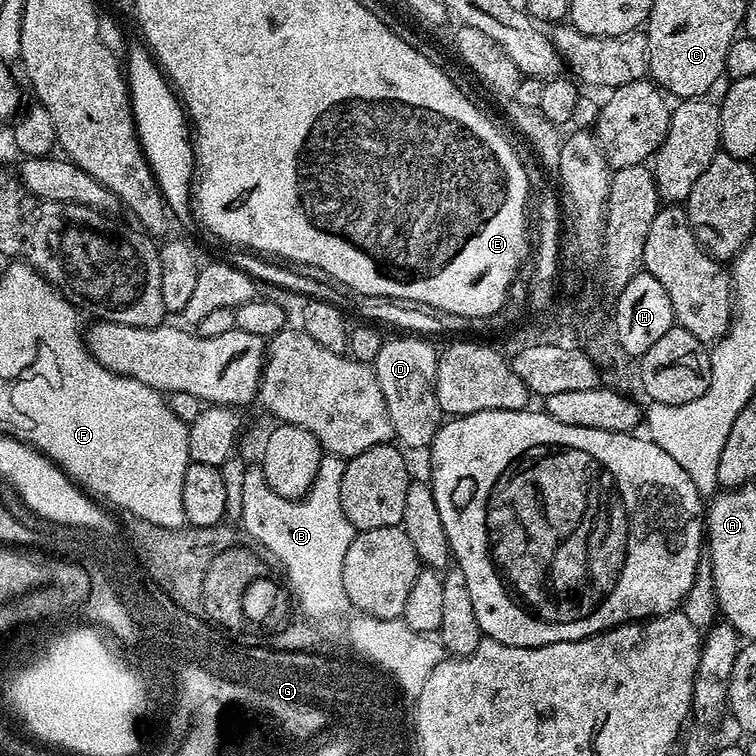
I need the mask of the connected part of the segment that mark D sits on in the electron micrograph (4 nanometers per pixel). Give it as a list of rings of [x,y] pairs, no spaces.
[[[416,334],[397,336],[397,340],[385,339],[382,350],[378,350],[374,371],[378,386],[382,386],[382,398],[386,398],[386,410],[390,414],[395,439],[405,449],[427,449],[442,423],[442,413],[436,397],[438,348],[431,344],[431,339]]]

